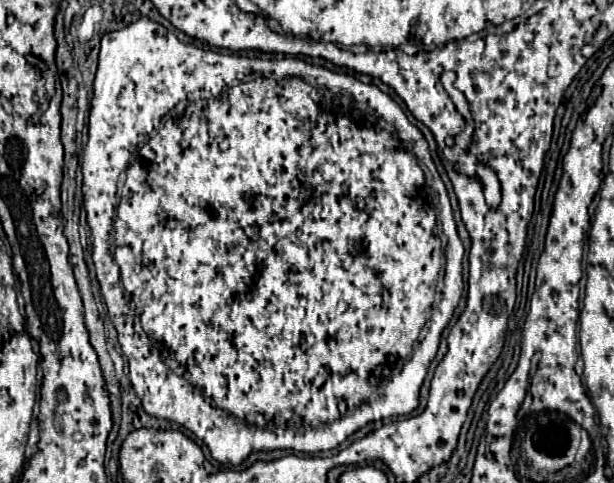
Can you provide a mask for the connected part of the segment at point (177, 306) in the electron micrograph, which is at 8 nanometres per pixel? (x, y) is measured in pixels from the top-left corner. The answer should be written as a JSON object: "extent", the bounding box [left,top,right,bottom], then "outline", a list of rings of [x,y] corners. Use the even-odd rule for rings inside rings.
{"extent":[81,17,465,465],"outline":[[[141,17],[141,19],[139,19],[139,21],[135,21],[135,23],[131,23],[131,25],[127,25],[127,27],[123,27],[123,29],[119,29],[119,31],[111,31],[111,33],[105,33],[105,37],[103,37],[103,39],[101,39],[101,53],[99,53],[99,67],[97,67],[97,75],[95,75],[95,93],[93,93],[93,101],[91,101],[91,113],[89,113],[89,123],[88,123],[88,139],[87,139],[87,147],[85,147],[85,151],[83,151],[83,153],[82,153],[82,156],[81,156],[81,171],[82,171],[82,173],[83,173],[83,182],[82,182],[82,193],[83,193],[83,203],[85,203],[85,211],[87,211],[87,225],[89,225],[89,229],[90,229],[90,234],[91,234],[91,243],[93,243],[93,263],[95,263],[95,271],[97,271],[97,281],[99,281],[99,285],[101,285],[101,295],[103,295],[103,299],[105,299],[105,305],[107,305],[107,311],[109,311],[109,317],[111,317],[111,321],[113,321],[113,325],[115,325],[115,329],[117,329],[117,333],[119,333],[119,343],[121,343],[121,349],[123,349],[123,355],[125,355],[125,359],[127,359],[127,361],[129,361],[129,379],[131,379],[131,385],[133,385],[133,389],[135,389],[135,393],[137,393],[137,397],[139,397],[139,399],[141,399],[141,403],[143,403],[143,409],[145,409],[145,411],[147,411],[147,413],[149,413],[149,415],[151,415],[151,417],[157,417],[157,419],[167,419],[167,421],[171,421],[171,423],[177,423],[177,425],[183,425],[183,427],[185,427],[185,429],[189,429],[189,431],[193,431],[193,433],[195,433],[195,435],[197,435],[197,437],[199,437],[199,439],[201,439],[201,441],[205,441],[205,445],[207,445],[207,447],[209,447],[209,451],[211,451],[211,457],[213,457],[213,459],[217,459],[217,461],[221,461],[221,463],[229,463],[229,465],[241,465],[241,463],[243,463],[243,461],[245,461],[245,459],[247,459],[247,457],[249,457],[249,455],[251,455],[251,453],[253,453],[253,451],[273,451],[273,449],[295,449],[295,451],[307,451],[307,453],[315,453],[315,451],[327,451],[327,449],[333,449],[333,447],[337,447],[337,445],[341,445],[341,443],[343,443],[343,441],[345,441],[345,439],[347,439],[347,437],[349,437],[349,435],[351,435],[351,433],[355,433],[355,431],[357,431],[357,429],[361,429],[361,427],[365,427],[365,425],[367,425],[367,423],[371,423],[371,421],[377,421],[377,420],[382,420],[382,419],[384,419],[384,418],[389,418],[389,417],[397,417],[397,415],[409,415],[409,413],[411,413],[411,411],[415,411],[415,409],[417,409],[417,407],[419,407],[419,389],[421,389],[421,385],[423,385],[423,381],[425,381],[425,377],[427,377],[427,367],[429,367],[429,363],[431,363],[431,361],[433,361],[433,359],[435,359],[435,355],[437,355],[437,349],[439,349],[439,341],[441,341],[441,333],[443,333],[443,329],[445,329],[445,327],[447,327],[447,323],[449,323],[449,319],[451,319],[451,315],[453,315],[453,311],[455,311],[455,305],[457,305],[457,303],[459,303],[459,299],[461,299],[461,293],[463,293],[463,288],[464,288],[464,283],[463,283],[463,269],[461,269],[461,261],[463,261],[463,256],[464,256],[464,252],[465,252],[465,250],[464,250],[464,246],[463,246],[463,243],[461,243],[461,239],[459,239],[459,235],[458,235],[458,232],[457,232],[457,227],[456,227],[456,222],[455,222],[455,220],[454,220],[454,215],[453,215],[453,209],[452,209],[452,207],[451,207],[451,203],[449,203],[449,197],[447,197],[447,189],[445,189],[445,183],[443,183],[443,181],[441,181],[441,177],[439,177],[439,173],[437,173],[437,169],[435,169],[435,163],[433,163],[433,159],[431,159],[431,153],[429,153],[429,145],[427,145],[427,141],[425,141],[425,137],[423,137],[423,133],[421,133],[421,131],[419,131],[419,129],[415,129],[415,125],[411,125],[411,123],[409,123],[409,119],[407,119],[407,115],[405,115],[405,113],[403,113],[403,111],[401,111],[401,107],[399,107],[399,105],[397,105],[397,103],[395,103],[395,101],[393,101],[393,99],[391,99],[391,97],[389,97],[389,95],[387,95],[387,93],[383,93],[383,91],[379,91],[379,89],[377,89],[377,87],[375,87],[375,85],[371,85],[371,83],[361,83],[361,81],[359,81],[359,79],[355,79],[355,77],[351,77],[351,75],[347,75],[347,73],[333,73],[333,71],[329,71],[329,69],[325,69],[325,67],[315,67],[315,65],[309,65],[309,63],[306,63],[306,62],[305,62],[305,61],[302,61],[302,60],[301,60],[301,59],[299,59],[299,58],[297,58],[297,57],[284,57],[284,58],[282,58],[282,59],[279,59],[279,60],[277,60],[277,59],[275,59],[275,60],[269,60],[269,59],[261,59],[261,58],[257,58],[257,57],[256,57],[256,58],[255,58],[255,57],[253,57],[253,58],[250,58],[250,57],[248,57],[248,56],[241,56],[241,55],[237,55],[237,54],[229,54],[229,53],[217,53],[217,51],[211,51],[211,49],[201,49],[201,47],[195,47],[195,45],[191,45],[191,43],[181,43],[181,41],[179,41],[179,39],[177,39],[177,37],[175,37],[175,35],[173,35],[173,33],[171,33],[171,31],[169,31],[169,29],[165,29],[165,27],[163,27],[163,25],[161,25],[161,23],[155,23],[155,21],[151,21],[151,19],[149,19],[149,17]],[[337,81],[341,81],[341,87],[337,87],[337,85],[335,85],[335,83],[337,83]],[[409,143],[413,143],[413,147],[415,147],[415,153],[417,153],[417,157],[419,157],[419,159],[423,159],[423,163],[425,163],[425,169],[427,169],[427,177],[429,177],[429,185],[431,185],[431,187],[433,187],[433,191],[435,191],[435,199],[437,199],[437,213],[435,213],[435,205],[433,205],[433,197],[429,197],[429,191],[427,191],[427,177],[425,177],[425,173],[423,173],[423,169],[421,169],[421,165],[419,165],[419,161],[417,161],[417,157],[415,157],[415,153],[413,153],[413,149],[411,149],[411,147],[409,147]],[[123,171],[125,171],[125,183],[123,183],[123,189],[121,189],[121,195],[119,195],[119,205],[117,205],[117,195],[115,195],[115,191],[117,191],[117,179],[119,179],[119,175],[121,175],[121,173],[123,173]],[[313,185],[321,185],[321,187],[323,187],[323,203],[325,203],[325,207],[327,207],[327,205],[329,205],[329,207],[327,207],[327,209],[325,209],[325,207],[321,207],[321,203],[313,203],[313,199],[309,199],[309,195],[313,195],[313,191],[309,191],[309,189],[315,189],[315,187],[313,187]],[[437,214],[438,214],[438,218],[439,218],[439,219],[440,219],[440,220],[441,220],[441,223],[442,223],[442,229],[443,229],[443,233],[444,233],[444,235],[447,235],[447,239],[449,239],[449,243],[447,243],[447,246],[446,246],[446,249],[445,249],[445,251],[443,251],[443,243],[441,243],[441,237],[439,237],[439,235],[437,235],[437,217],[435,217],[435,215],[437,215]],[[113,225],[115,225],[115,249],[113,249],[113,251],[111,251],[111,233],[113,233]],[[443,255],[445,255],[445,257],[446,257],[446,266],[445,266],[445,279],[444,279],[444,285],[445,285],[445,286],[444,286],[444,288],[443,288],[443,290],[442,290],[442,293],[443,293],[443,297],[441,297],[441,303],[437,303],[437,307],[433,307],[433,301],[435,301],[435,293],[437,293],[437,279],[439,279],[439,273],[441,273],[441,265],[443,265],[443,263],[441,263],[441,257],[443,257]],[[135,319],[139,319],[139,327],[141,327],[141,329],[139,329],[139,331],[137,331],[137,329],[135,329]],[[205,355],[217,355],[217,357],[215,357],[215,361],[217,361],[217,363],[215,363],[215,367],[211,367],[211,363],[209,363],[209,365],[207,365],[207,363],[201,363],[201,359],[205,359]],[[405,371],[409,371],[409,387],[401,387],[401,385],[405,385],[405,383],[407,383],[407,381],[403,381],[403,377],[401,377],[401,375],[405,375]]]}

